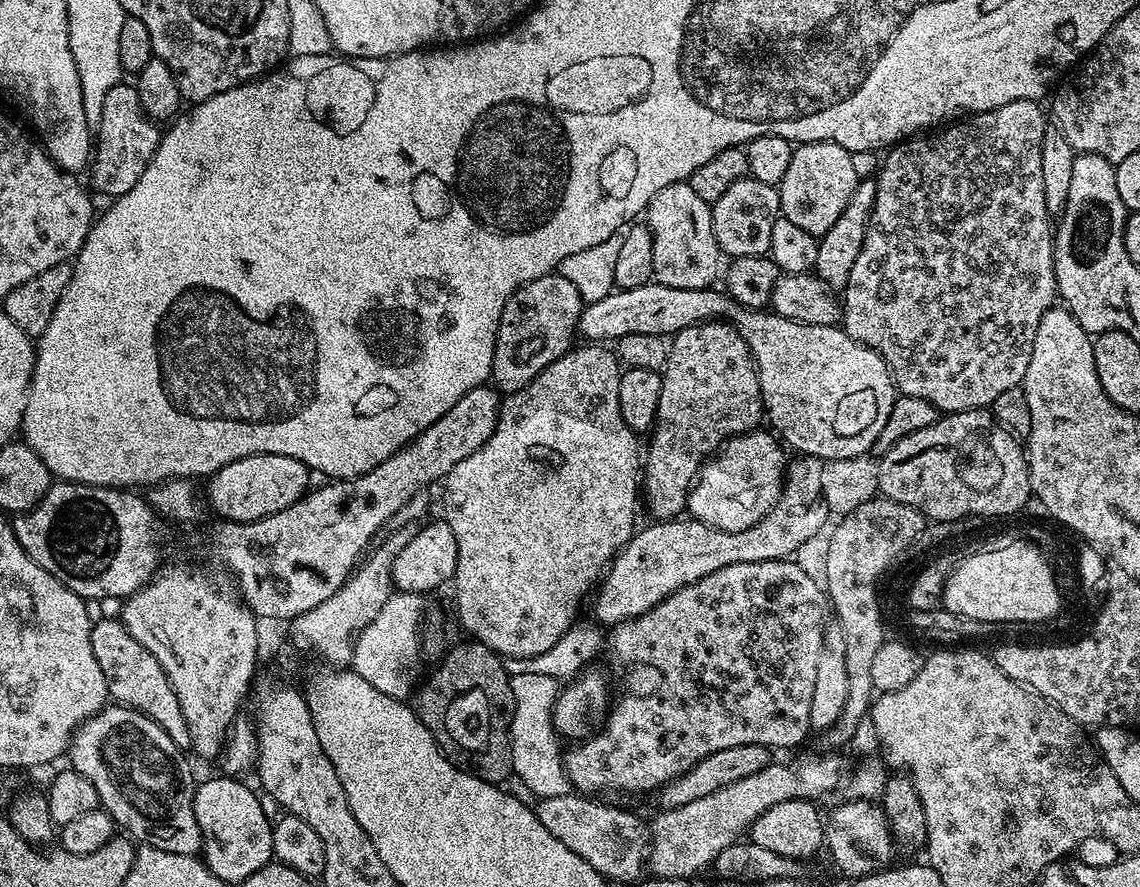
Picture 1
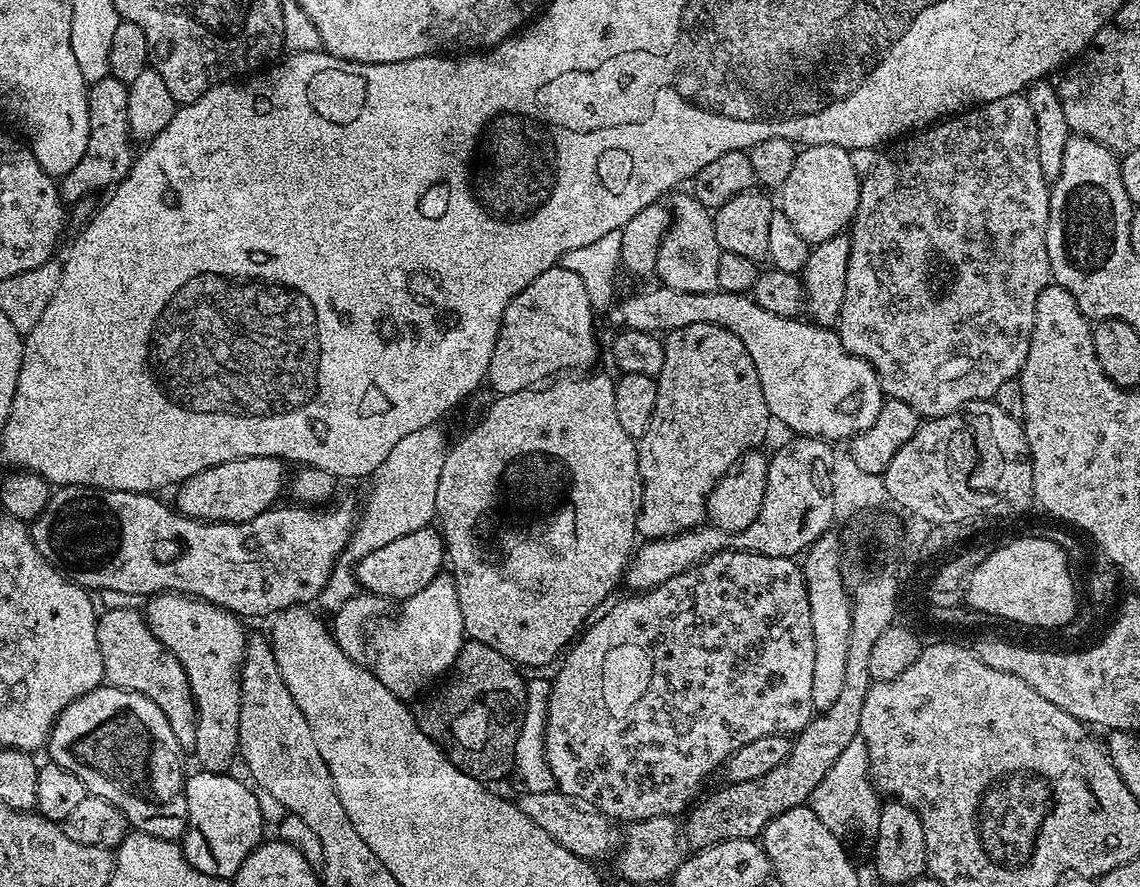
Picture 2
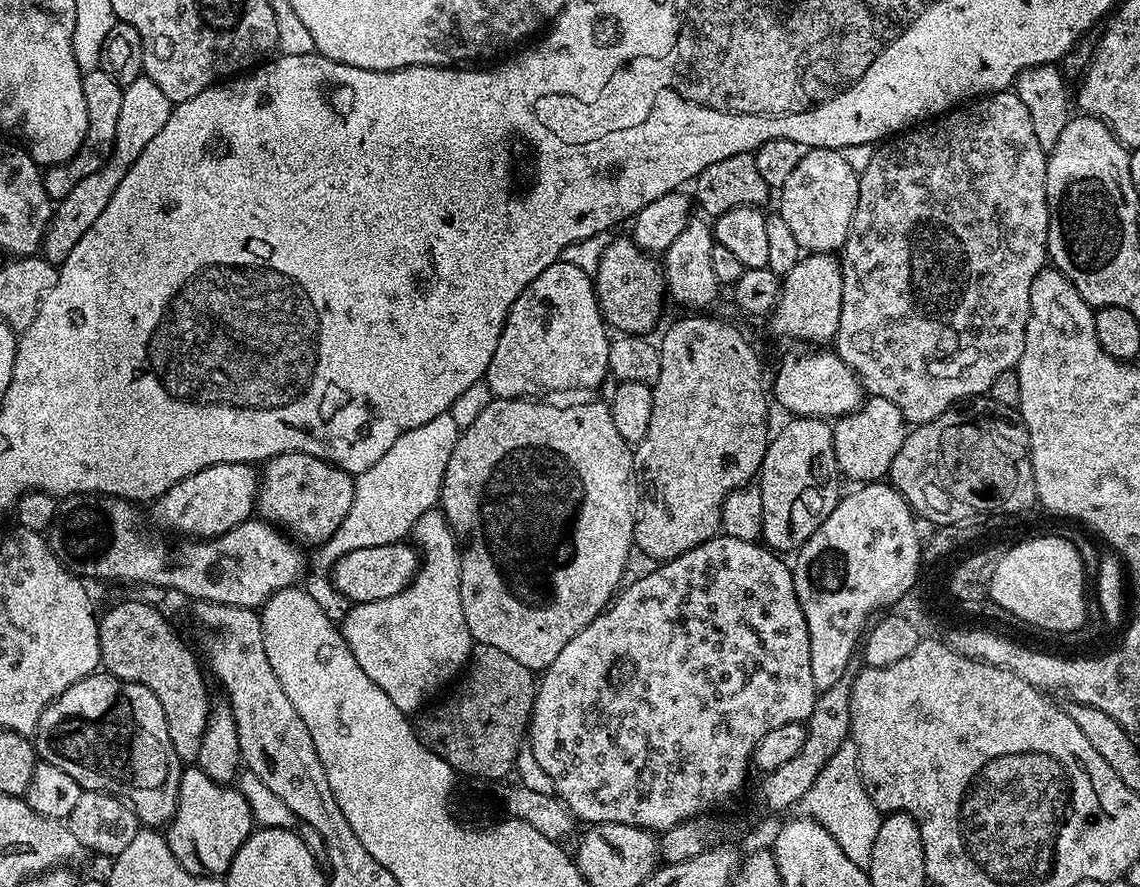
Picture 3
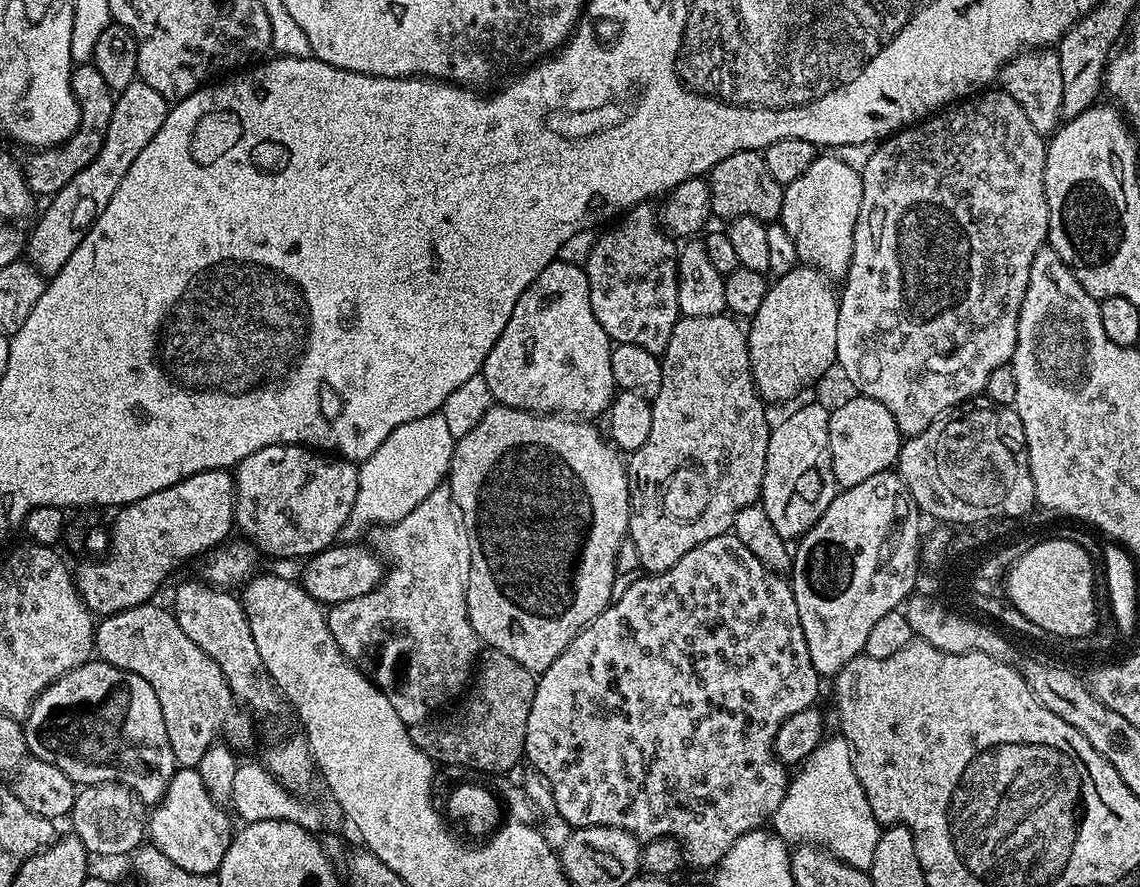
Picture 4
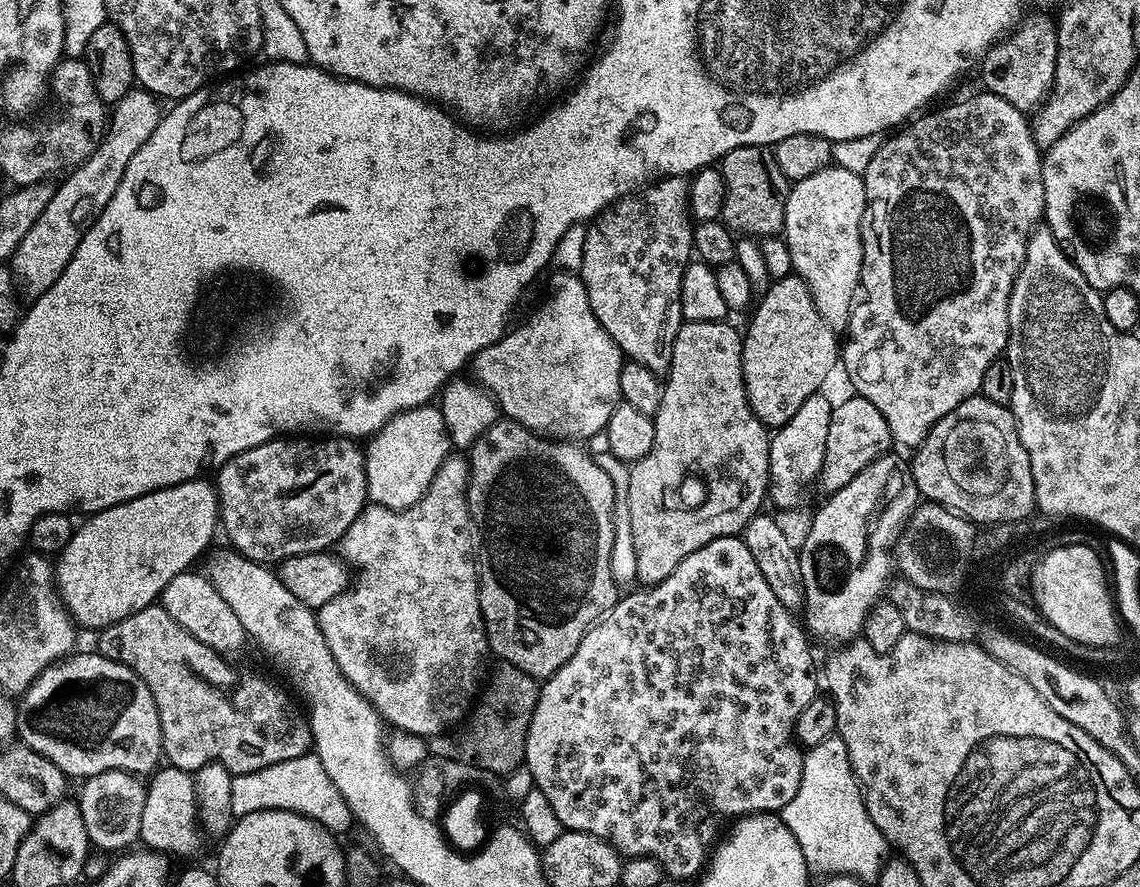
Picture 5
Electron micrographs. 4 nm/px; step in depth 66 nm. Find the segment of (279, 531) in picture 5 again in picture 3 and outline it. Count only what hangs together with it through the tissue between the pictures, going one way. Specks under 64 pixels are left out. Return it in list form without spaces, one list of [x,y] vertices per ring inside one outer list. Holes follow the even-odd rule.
[[[297,452],[278,454],[267,461],[263,468],[258,476],[255,511],[259,519],[276,525],[293,541],[311,546],[324,544],[350,514],[355,496],[353,473],[344,472],[316,456]]]

